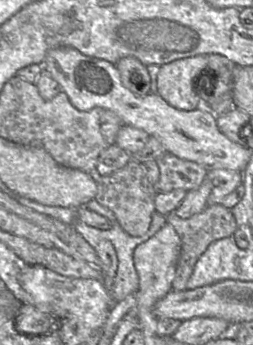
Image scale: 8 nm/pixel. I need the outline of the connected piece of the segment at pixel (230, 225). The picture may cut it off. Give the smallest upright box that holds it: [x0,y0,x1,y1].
[166,204,237,291]

